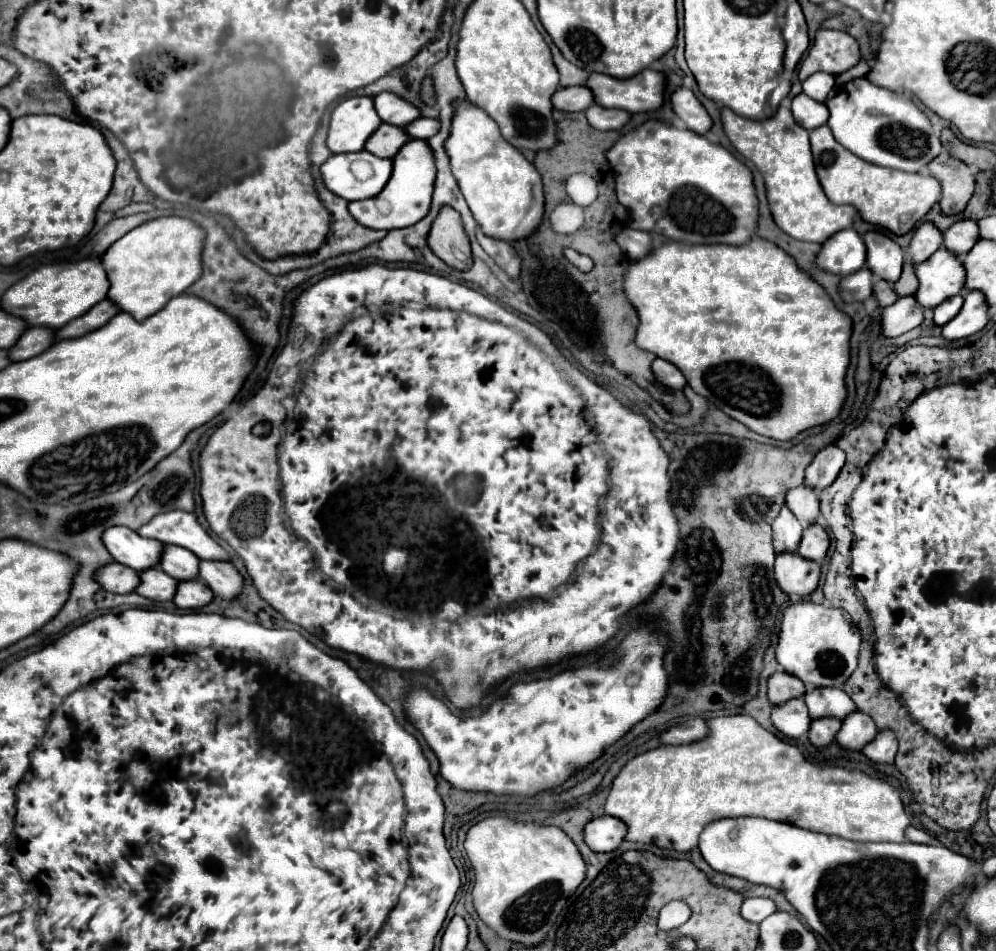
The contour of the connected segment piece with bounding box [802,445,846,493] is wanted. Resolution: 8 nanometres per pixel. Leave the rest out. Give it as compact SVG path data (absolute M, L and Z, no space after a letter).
M836 445L824 447L808 465L802 485L812 487L816 493L820 493L824 487L830 487L832 481L836 481L836 475L840 473L844 459L846 459L844 451L840 451Z

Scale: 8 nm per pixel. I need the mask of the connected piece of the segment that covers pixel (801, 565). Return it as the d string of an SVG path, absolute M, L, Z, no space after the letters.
M798 553L776 557L776 583L790 597L806 597L818 587L820 563L806 561Z

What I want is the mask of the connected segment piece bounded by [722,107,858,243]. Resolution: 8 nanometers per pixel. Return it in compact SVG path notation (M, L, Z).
M724 107L722 109L722 125L724 125L724 131L726 131L730 143L734 145L734 149L740 155L744 155L746 159L750 159L764 175L770 211L774 215L776 225L784 233L788 233L790 237L800 239L800 241L824 243L836 231L842 231L842 229L848 229L854 225L854 219L858 215L856 207L834 205L824 195L824 189L814 171L814 159L810 153L808 131L794 121L790 109L780 107L778 113L770 119L752 121L752 119L742 119L732 109Z

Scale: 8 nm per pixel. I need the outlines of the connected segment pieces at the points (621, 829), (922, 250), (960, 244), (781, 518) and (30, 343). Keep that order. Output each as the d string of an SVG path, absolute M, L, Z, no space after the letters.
M614 817L592 819L584 827L584 841L596 853L612 853L620 847L626 835L626 825Z
M924 221L908 247L908 257L912 263L922 263L924 259L928 259L938 247L942 245L942 231L932 223L932 221Z
M960 219L950 229L944 231L944 247L956 255L966 255L974 243L980 239L980 229L974 219Z
M784 507L778 515L778 519L774 521L774 551L776 555L780 551L796 551L802 539L802 527L796 521L796 517L788 511L788 507Z
M30 327L20 341L10 349L10 359L12 361L22 361L22 359L32 359L44 349L50 349L56 341L56 331L50 327Z

